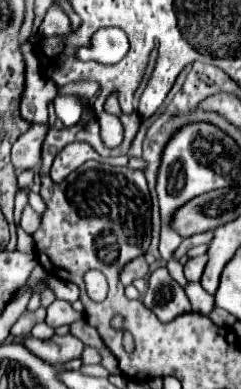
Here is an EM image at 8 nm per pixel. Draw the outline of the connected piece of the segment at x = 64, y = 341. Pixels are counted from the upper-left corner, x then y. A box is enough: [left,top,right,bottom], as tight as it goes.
[23,333,83,365]

